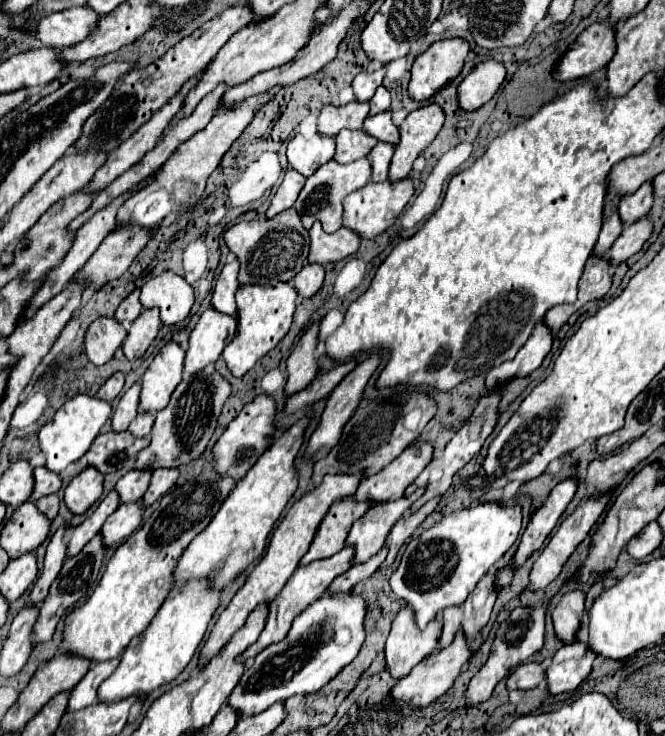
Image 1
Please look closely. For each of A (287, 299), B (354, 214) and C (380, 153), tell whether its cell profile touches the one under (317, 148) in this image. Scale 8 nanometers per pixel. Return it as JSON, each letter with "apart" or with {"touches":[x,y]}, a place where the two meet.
{"A":"apart","B":"apart","C":"apart"}

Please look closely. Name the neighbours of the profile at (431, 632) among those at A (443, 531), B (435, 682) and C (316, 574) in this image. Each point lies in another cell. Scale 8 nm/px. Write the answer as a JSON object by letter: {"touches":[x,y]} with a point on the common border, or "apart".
{"A":{"touches":[415,619]},"B":{"touches":[416,664]},"C":"apart"}

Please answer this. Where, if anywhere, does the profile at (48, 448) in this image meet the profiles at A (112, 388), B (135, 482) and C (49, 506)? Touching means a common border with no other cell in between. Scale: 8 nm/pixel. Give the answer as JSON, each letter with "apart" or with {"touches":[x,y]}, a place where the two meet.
{"A":{"touches":[103,399]},"B":"apart","C":"apart"}

